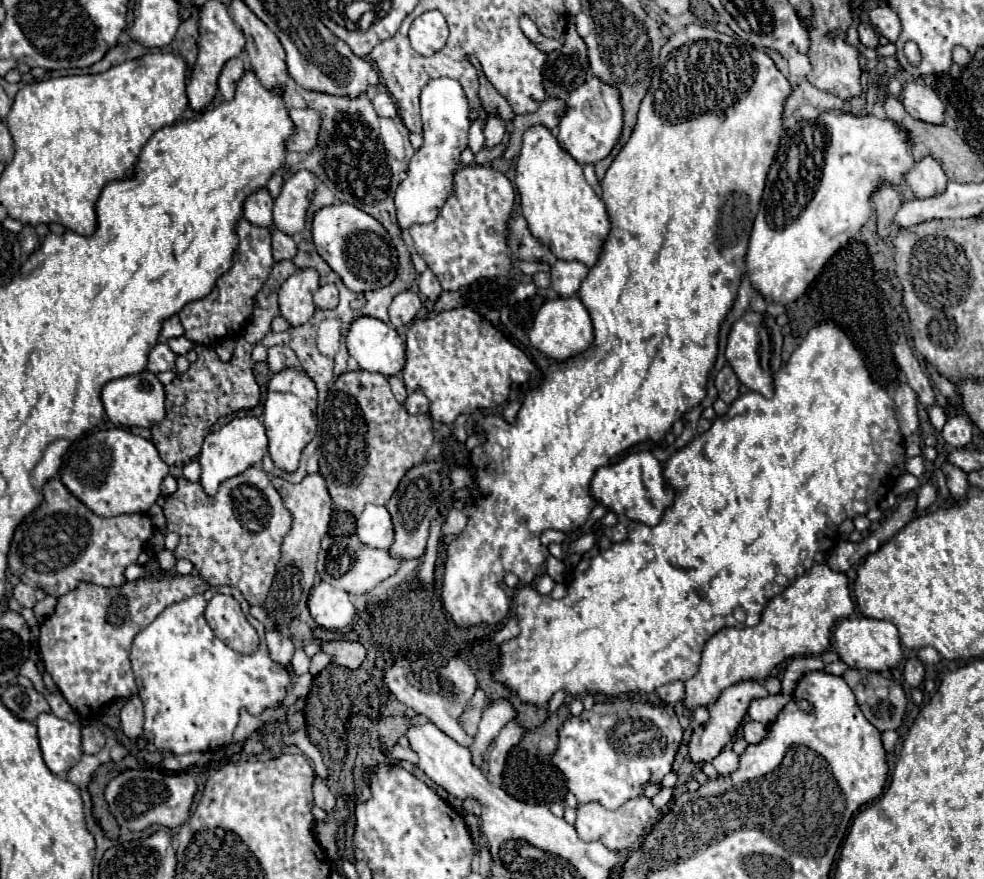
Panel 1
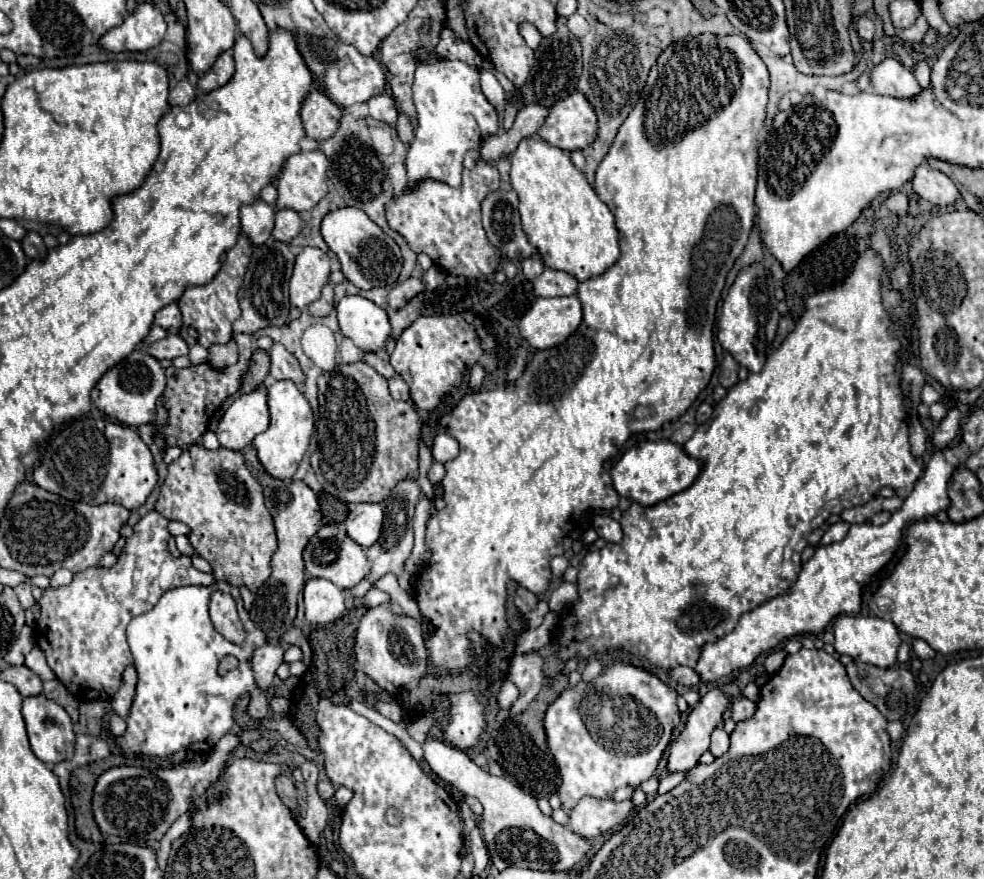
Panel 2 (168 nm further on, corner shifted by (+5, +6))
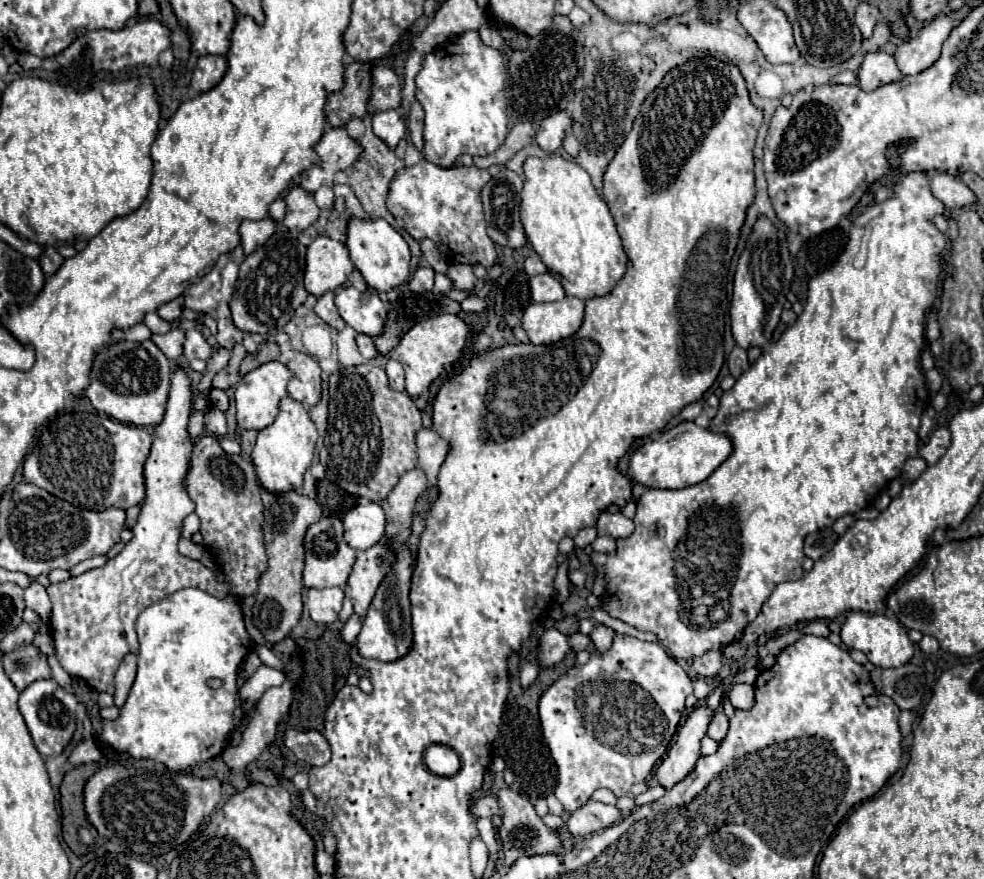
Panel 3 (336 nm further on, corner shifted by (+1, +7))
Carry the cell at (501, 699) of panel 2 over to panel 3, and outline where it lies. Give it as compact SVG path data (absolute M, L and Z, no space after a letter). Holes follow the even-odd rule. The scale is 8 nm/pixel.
M535 660L527 662L527 664L521 668L521 686L523 686L523 688L527 688L529 684L535 682L535 678L537 678L537 674L539 674L537 668L539 668L539 666L537 666Z

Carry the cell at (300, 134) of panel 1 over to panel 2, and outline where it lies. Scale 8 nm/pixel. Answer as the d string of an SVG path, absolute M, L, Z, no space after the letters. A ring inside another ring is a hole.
M313 89L311 95L307 95L307 99L301 105L301 119L305 133L315 141L331 137L331 133L335 133L339 125L339 117L341 109L317 89Z

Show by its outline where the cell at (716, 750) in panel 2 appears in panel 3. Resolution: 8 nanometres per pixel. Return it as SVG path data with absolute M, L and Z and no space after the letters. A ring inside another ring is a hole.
M719 708L719 710L715 710L715 712L713 712L713 718L711 718L711 724L709 724L707 734L709 734L713 740L721 742L721 740L723 740L723 736L727 734L727 728L729 728L729 720L727 720L727 716L723 714L723 710L721 710L721 708Z

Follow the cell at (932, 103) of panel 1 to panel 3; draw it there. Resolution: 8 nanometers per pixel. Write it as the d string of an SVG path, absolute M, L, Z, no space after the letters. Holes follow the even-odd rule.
M867 52L855 74L859 88L863 88L865 92L901 78L899 70L895 68L895 58L887 52Z

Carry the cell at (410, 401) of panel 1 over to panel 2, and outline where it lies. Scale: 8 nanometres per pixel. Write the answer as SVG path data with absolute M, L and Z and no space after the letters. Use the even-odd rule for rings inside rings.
M397 375L389 381L389 391L393 395L393 399L401 399L401 401L409 401L411 395L409 395L409 385Z

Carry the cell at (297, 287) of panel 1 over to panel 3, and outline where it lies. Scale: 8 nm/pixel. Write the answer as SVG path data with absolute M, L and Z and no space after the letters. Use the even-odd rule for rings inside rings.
M319 236L307 248L305 288L315 296L323 296L343 286L353 270L347 246L329 236Z

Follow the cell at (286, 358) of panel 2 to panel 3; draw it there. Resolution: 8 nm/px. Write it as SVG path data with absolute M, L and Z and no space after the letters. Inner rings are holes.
M297 352L287 366L295 372L289 384L289 396L301 402L305 408L315 406L321 400L321 366L309 354Z

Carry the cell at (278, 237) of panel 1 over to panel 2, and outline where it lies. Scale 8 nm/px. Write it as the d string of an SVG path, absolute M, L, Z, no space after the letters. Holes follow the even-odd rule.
M283 209L275 213L275 229L273 229L273 237L277 241L289 243L301 229L301 217L299 213L291 211L291 209Z

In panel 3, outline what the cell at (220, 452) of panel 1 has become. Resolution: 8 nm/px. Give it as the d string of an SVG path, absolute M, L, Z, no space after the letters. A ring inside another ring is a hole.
M271 360L261 364L259 368L247 372L241 382L237 384L235 390L235 400L237 400L237 424L239 428L253 428L253 430L263 430L269 424L275 422L279 414L279 404L287 396L287 384L293 378L293 372L287 368L287 364L279 360Z

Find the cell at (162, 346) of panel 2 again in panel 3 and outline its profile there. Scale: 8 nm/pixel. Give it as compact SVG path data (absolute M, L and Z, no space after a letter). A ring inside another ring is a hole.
M189 330L183 342L183 356L187 360L199 358L199 360L209 360L213 356L213 348L209 346L209 342L203 338L201 332L197 330Z

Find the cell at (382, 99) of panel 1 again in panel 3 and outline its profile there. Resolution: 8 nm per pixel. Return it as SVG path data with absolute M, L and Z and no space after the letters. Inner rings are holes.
M399 110L377 112L373 114L373 132L379 136L391 150L397 148L401 140L407 138L407 124Z

